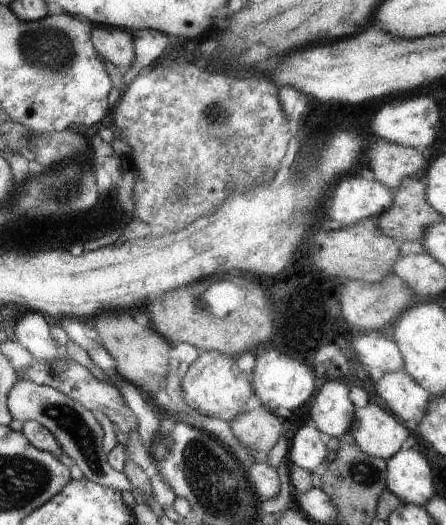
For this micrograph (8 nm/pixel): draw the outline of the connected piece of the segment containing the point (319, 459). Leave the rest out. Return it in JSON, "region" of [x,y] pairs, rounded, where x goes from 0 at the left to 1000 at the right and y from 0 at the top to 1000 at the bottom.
{"region":[[[679,810],[661,823],[641,874],[697,903],[709,897],[722,901],[731,891],[729,872],[738,869],[729,851],[735,836],[715,817]]]}

